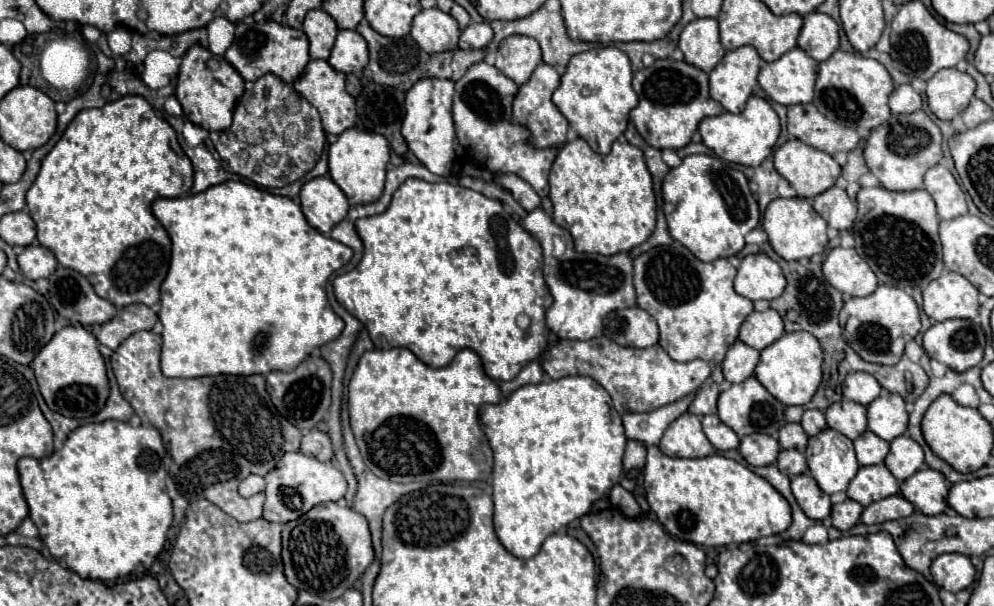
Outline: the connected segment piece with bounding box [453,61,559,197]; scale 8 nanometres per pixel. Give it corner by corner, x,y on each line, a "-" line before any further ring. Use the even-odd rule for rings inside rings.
485,61
473,63
467,73
455,81
453,95
453,121
457,129
459,143
471,153
485,169
497,173
515,173
525,179
539,197
547,197
549,185
547,177
557,157
559,147
555,149
533,149
529,147
529,131
521,125
511,123
511,101
517,93
517,85
505,77
493,65

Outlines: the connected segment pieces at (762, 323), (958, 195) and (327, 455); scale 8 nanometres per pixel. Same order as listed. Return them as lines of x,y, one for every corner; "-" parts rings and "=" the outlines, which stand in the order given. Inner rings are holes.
775,309
753,311
741,325
739,339
753,349
765,349
785,333
781,315
=
935,165
925,173
925,189
933,197
937,205
937,215
941,219
953,219
967,213
965,193
961,191
959,183
951,175
951,171
943,165
=
319,429
305,431
305,435
301,439
301,453
311,455
311,457
315,457
319,461
331,461
333,447
331,447
329,435
319,431

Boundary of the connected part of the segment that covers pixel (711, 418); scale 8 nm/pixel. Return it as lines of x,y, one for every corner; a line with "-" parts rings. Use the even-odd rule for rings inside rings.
705,415
701,419
703,425
703,433
709,439
709,443
719,449
719,451
727,451
727,449
737,449
739,447
739,437
733,433
733,429
729,429
725,423
721,423
721,419
717,415

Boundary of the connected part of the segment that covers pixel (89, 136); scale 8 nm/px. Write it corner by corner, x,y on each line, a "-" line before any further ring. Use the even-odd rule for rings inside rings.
121,97
121,99
107,103
99,109
83,109
75,115
75,119
65,129
63,137
57,141
57,145
41,161
41,171
27,191
27,207
29,207
29,215
37,223
37,241
43,247
51,249
61,265
89,277
89,283
93,285
93,289
99,297
105,297
115,307
125,307
125,305
131,305
131,303
145,303
145,305
151,307
153,303
159,301
159,285
163,283
163,279
167,275
169,259
171,259
169,235
163,229
163,225
153,217
151,203
159,197
179,197
179,195
187,193
191,189
191,185
193,185
193,167
191,167
189,157
183,153
181,145
177,143
177,135
175,135
173,127
165,119
155,115
153,107
143,97

